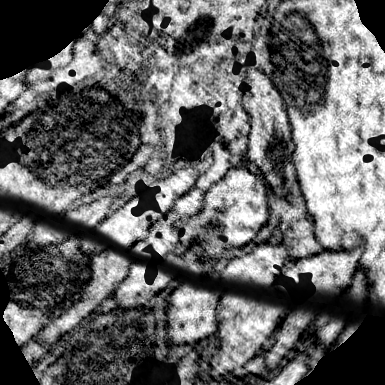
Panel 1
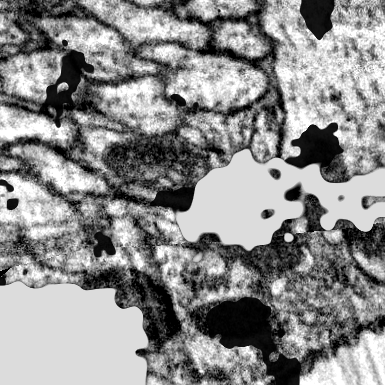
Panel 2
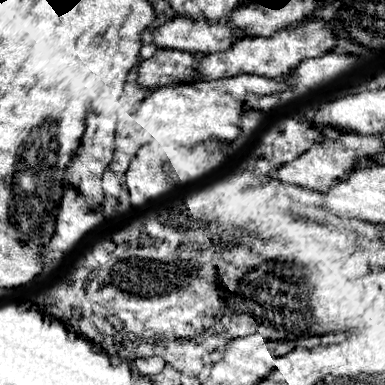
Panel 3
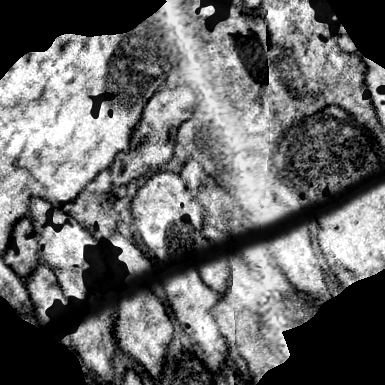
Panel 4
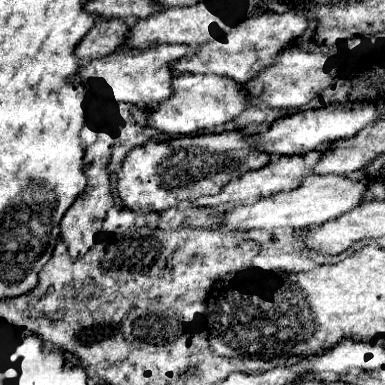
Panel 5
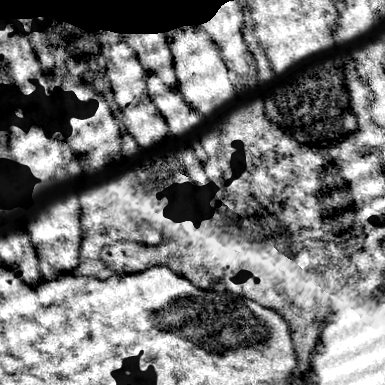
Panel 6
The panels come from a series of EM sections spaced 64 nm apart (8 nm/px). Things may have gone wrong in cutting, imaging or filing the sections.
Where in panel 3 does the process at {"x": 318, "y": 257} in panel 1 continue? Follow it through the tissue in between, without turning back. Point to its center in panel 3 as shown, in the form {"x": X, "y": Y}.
{"x": 198, "y": 110}

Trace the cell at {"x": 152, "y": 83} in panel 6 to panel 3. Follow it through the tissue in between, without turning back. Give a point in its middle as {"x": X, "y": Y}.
{"x": 317, "y": 170}

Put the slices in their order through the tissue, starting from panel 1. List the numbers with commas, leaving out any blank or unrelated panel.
1, 4, 5, 6, 2, 3

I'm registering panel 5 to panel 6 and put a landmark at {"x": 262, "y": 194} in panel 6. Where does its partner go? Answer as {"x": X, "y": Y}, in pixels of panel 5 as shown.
{"x": 173, "y": 255}

